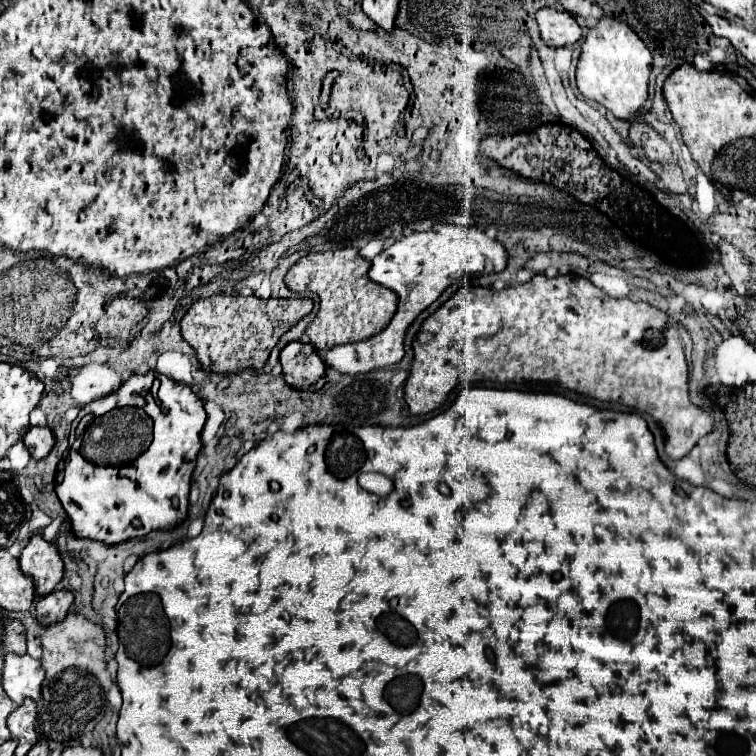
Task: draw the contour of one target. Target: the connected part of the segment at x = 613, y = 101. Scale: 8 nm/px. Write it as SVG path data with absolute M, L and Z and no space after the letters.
M600 18L594 28L588 30L578 60L576 80L584 98L602 104L616 118L632 118L638 114L648 98L648 76L652 66L652 54L638 34L624 22L612 18Z

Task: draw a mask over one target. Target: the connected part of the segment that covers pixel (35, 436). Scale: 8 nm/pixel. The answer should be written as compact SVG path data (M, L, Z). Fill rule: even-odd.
M32 426L26 436L24 436L24 444L30 450L34 460L42 460L50 454L50 450L56 444L56 436L52 432L52 428L36 428Z

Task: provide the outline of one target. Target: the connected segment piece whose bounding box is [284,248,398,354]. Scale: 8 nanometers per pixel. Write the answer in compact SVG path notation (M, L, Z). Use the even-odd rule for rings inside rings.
M342 248L330 252L312 252L300 258L286 274L284 282L290 290L310 290L320 298L320 312L306 328L310 344L318 354L338 344L360 342L384 330L396 312L398 296L368 278L370 262L360 258L356 248Z

